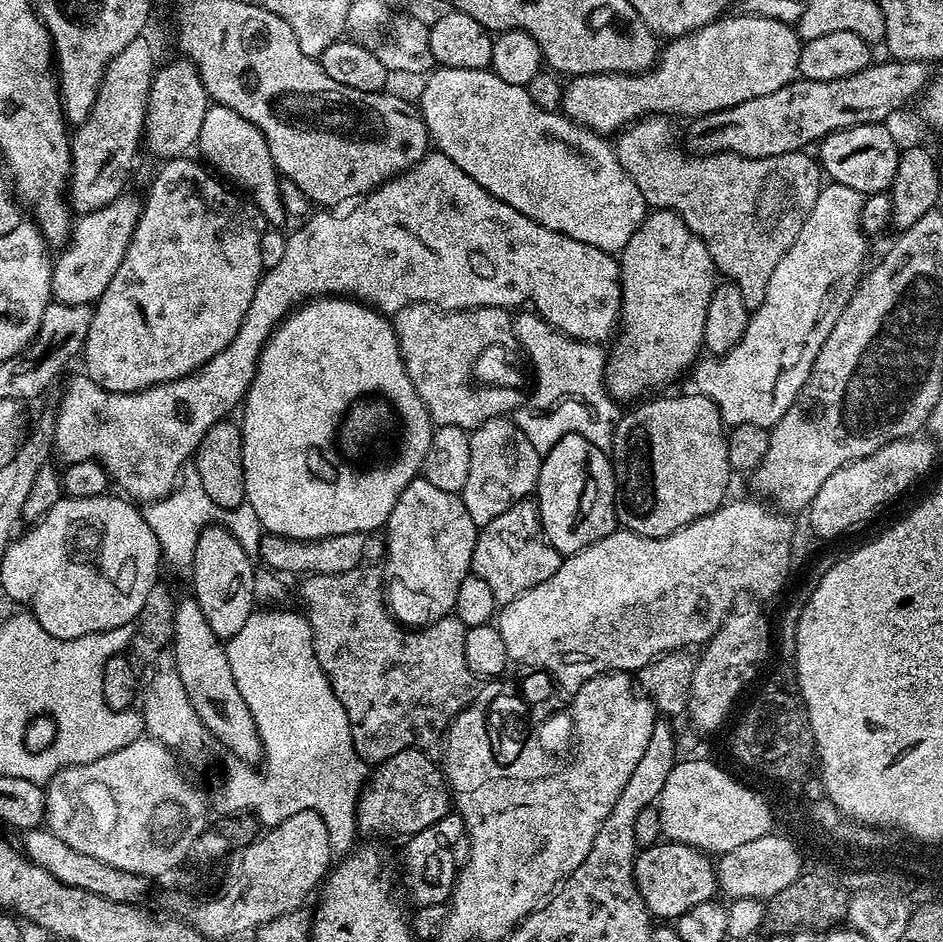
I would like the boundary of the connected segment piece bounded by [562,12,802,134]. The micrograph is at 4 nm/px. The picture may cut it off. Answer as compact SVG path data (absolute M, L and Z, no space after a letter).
M741 12L735 13L736 16L732 15L733 14L726 14L700 28L697 32L687 32L685 36L669 39L667 43L665 43L668 45L665 46L664 44L663 47L659 49L659 55L656 57L654 66L648 68L647 71L588 73L585 76L572 76L571 79L564 84L564 97L562 99L563 115L567 116L569 120L574 121L574 123L591 129L593 133L608 134L604 132L612 132L611 134L616 134L627 128L629 124L634 124L636 121L641 120L644 116L667 116L669 118L677 118L676 116L688 116L687 118L705 116L706 113L717 112L718 109L726 109L741 102L749 101L751 98L758 98L764 94L774 93L797 77L802 41L791 25L783 23L778 19L762 18L758 15L746 15Z

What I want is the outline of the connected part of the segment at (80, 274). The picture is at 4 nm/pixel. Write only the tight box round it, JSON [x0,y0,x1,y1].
[52,194,142,305]

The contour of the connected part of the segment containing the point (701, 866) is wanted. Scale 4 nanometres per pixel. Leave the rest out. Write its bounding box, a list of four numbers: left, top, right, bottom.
[636,842,717,922]

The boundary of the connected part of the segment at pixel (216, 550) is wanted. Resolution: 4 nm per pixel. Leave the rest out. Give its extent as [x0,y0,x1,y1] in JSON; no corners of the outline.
[190,526,257,642]

